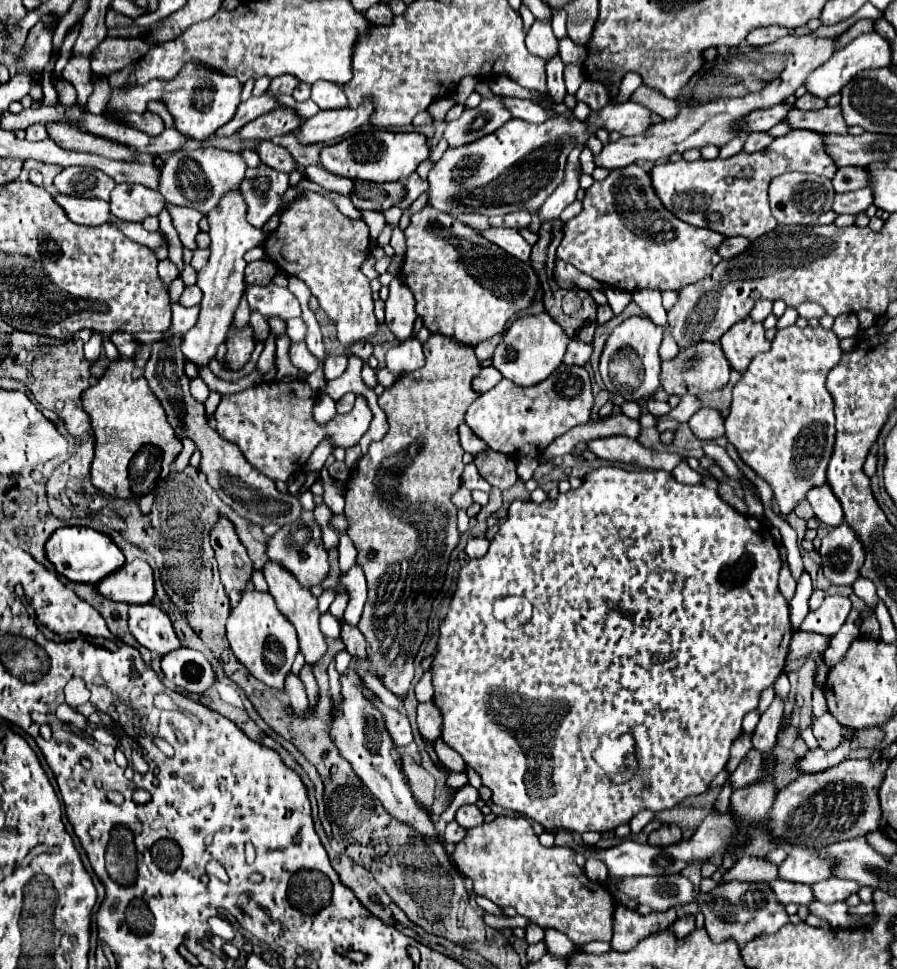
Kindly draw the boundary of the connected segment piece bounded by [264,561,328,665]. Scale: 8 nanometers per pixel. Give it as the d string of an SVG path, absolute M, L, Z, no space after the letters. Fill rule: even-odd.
M272 561L266 563L264 567L264 579L268 581L268 587L270 587L270 593L276 601L276 607L278 611L296 627L296 635L298 635L298 641L300 641L300 653L304 655L306 663L308 665L314 665L324 653L326 653L326 637L322 635L320 631L320 611L318 611L318 601L316 597L304 587L300 587L300 583L284 569L280 569L280 565L272 565Z

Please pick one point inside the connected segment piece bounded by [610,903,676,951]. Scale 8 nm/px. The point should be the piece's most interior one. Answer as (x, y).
(630, 927)

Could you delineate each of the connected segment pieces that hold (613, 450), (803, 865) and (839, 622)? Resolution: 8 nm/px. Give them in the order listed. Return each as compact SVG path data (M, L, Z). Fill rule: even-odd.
M604 437L604 439L594 439L588 443L590 451L612 463L632 463L642 469L662 469L662 471L672 471L682 457L678 453L662 453L662 451L652 451L642 447L636 439L630 437Z
M792 849L788 859L780 865L780 879L812 885L832 877L832 859L822 859L812 849Z
M828 595L816 611L810 611L804 617L804 621L800 623L800 627L796 631L806 631L806 633L818 633L818 635L824 635L824 637L832 637L844 625L850 609L852 609L852 603L850 603L848 597Z

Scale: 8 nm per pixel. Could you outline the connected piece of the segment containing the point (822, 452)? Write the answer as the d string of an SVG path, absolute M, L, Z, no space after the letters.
M788 327L776 333L770 351L758 353L732 393L732 407L726 417L726 439L736 447L740 459L762 477L774 493L782 515L790 515L806 493L826 483L826 467L834 445L834 399L826 389L828 371L840 361L838 337L818 327Z

